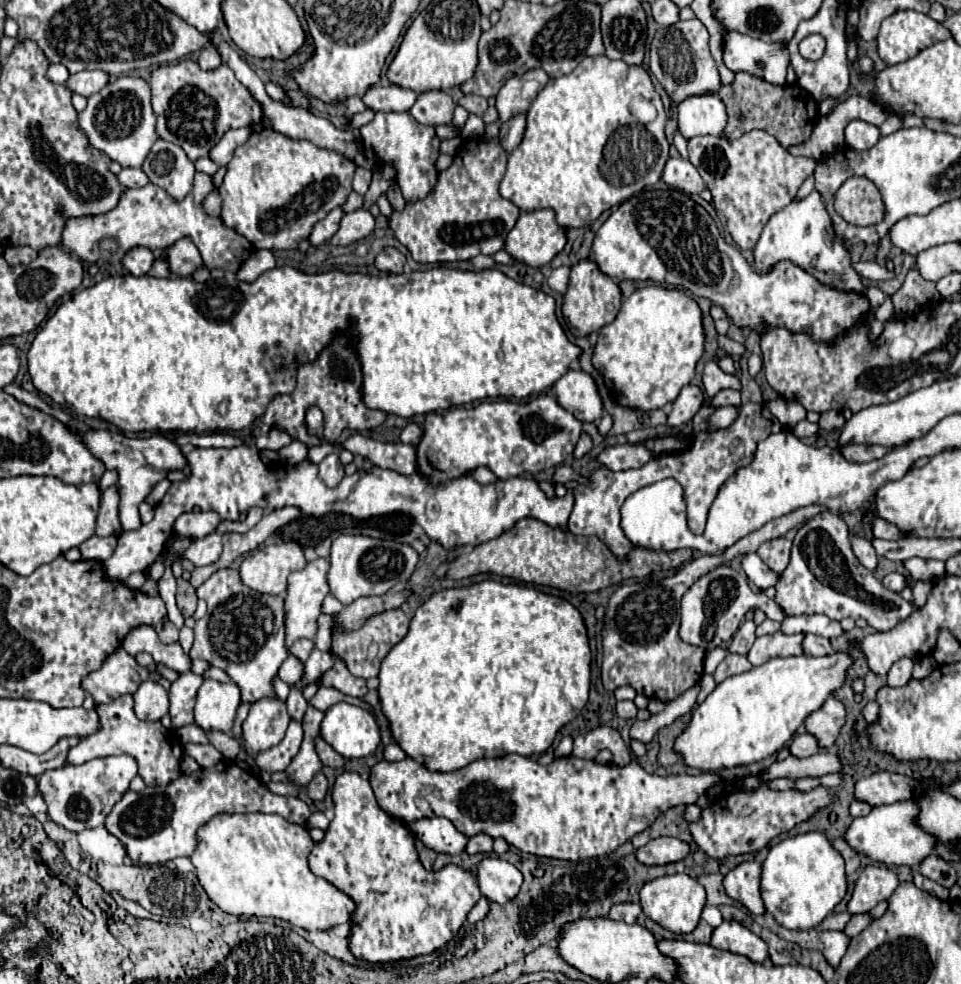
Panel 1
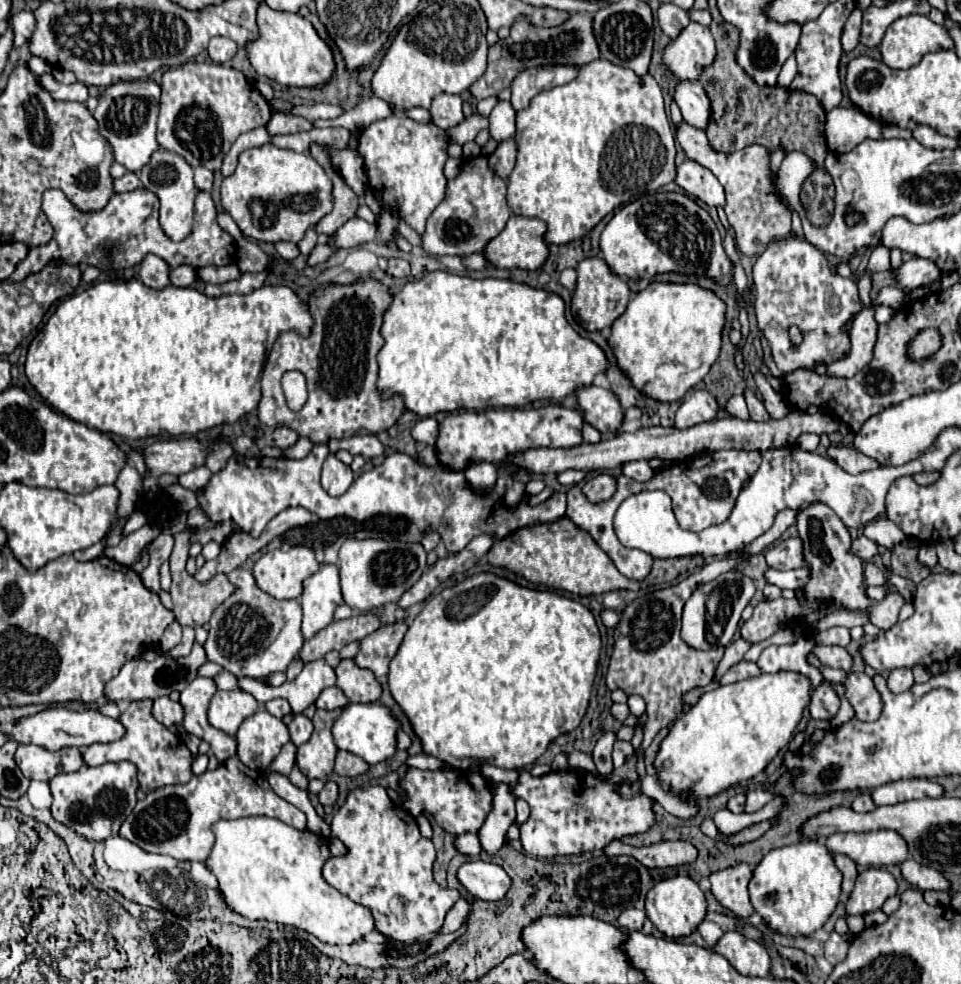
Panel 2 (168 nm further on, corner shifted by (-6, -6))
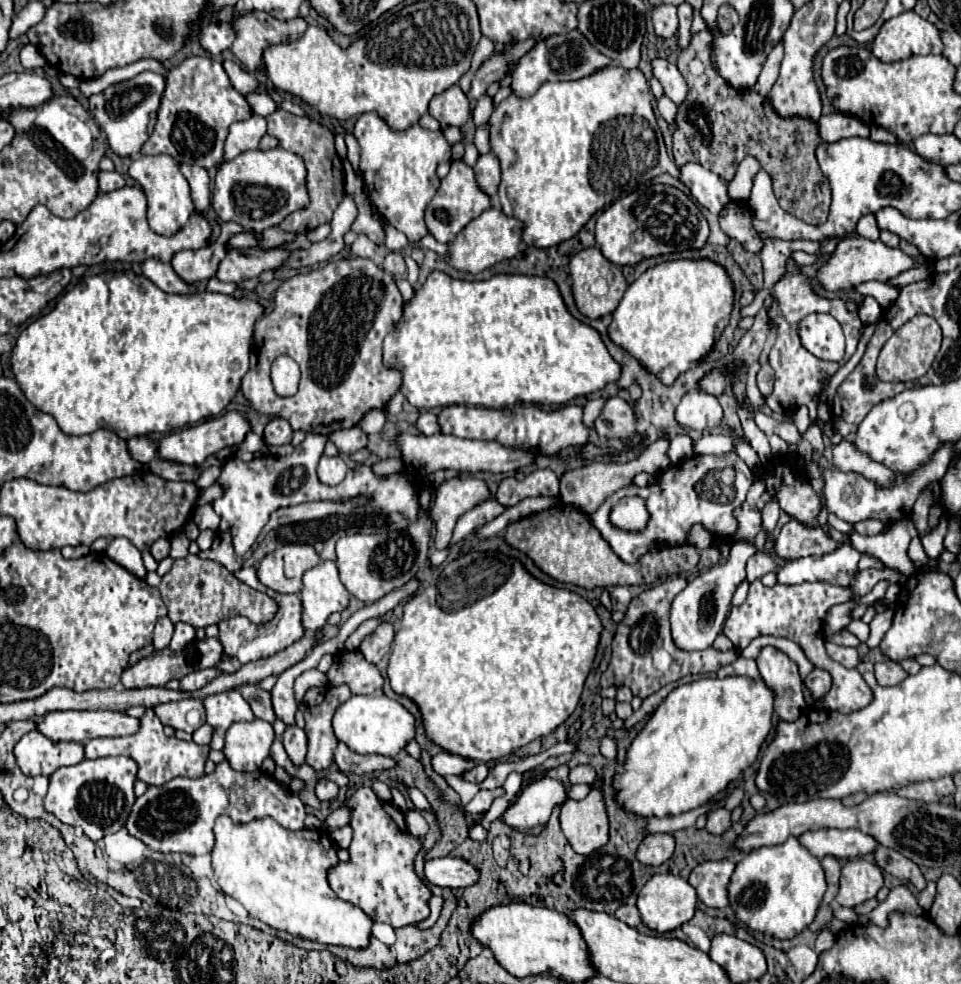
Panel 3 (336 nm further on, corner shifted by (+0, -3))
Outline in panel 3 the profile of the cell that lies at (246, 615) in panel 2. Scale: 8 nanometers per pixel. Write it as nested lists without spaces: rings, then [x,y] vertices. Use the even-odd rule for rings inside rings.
[[[243,566],[241,570],[235,572],[235,578],[241,580],[241,582],[245,582],[247,586],[251,586],[251,588],[255,588],[259,592],[265,592],[267,596],[271,596],[277,602],[279,610],[275,614],[275,618],[269,620],[269,622],[265,622],[265,624],[255,624],[247,616],[239,616],[239,614],[221,620],[217,624],[217,628],[219,628],[217,640],[221,642],[225,656],[237,658],[241,664],[247,664],[247,662],[255,662],[255,660],[261,660],[261,658],[269,658],[269,656],[285,650],[287,646],[291,646],[299,638],[303,638],[305,628],[301,626],[301,600],[299,600],[299,596],[293,596],[293,594],[285,594],[283,596],[283,594],[279,594],[279,592],[263,586],[257,580],[257,576],[255,576],[255,568],[245,568]]]

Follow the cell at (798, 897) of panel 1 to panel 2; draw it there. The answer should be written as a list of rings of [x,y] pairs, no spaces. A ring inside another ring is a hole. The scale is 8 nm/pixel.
[[[799,841],[795,845],[769,851],[753,869],[753,879],[749,881],[749,897],[755,913],[759,913],[773,931],[793,937],[813,935],[817,929],[821,929],[829,919],[829,915],[835,911],[839,895],[841,895],[841,873],[833,863],[833,855],[819,841]]]

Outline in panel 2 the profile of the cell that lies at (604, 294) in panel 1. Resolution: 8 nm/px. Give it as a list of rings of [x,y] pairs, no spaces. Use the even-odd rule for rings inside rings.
[[[587,257],[577,265],[577,289],[573,293],[571,311],[585,323],[587,331],[601,331],[609,327],[627,307],[631,297],[631,289],[623,279],[619,279],[607,263],[599,257]]]

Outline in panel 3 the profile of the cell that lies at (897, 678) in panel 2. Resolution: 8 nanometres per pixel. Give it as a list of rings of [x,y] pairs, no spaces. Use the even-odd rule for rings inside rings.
[[[879,662],[875,664],[875,678],[881,686],[897,686],[907,678],[907,672],[897,662]]]

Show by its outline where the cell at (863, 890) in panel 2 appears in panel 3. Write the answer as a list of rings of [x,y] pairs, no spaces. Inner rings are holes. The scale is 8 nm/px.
[[[865,858],[849,860],[841,870],[841,888],[835,900],[841,906],[853,908],[869,898],[875,898],[881,888],[883,874],[877,864],[867,862]]]

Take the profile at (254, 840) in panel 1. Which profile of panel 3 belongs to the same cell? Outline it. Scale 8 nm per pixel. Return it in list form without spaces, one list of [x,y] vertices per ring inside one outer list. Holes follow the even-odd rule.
[[[219,816],[215,822],[213,846],[213,878],[217,886],[245,906],[249,916],[259,918],[275,930],[285,930],[321,944],[365,948],[369,944],[373,920],[351,902],[341,900],[327,884],[327,870],[337,864],[337,848],[327,830],[287,830],[273,818],[261,818],[247,824],[235,824],[229,816]]]

